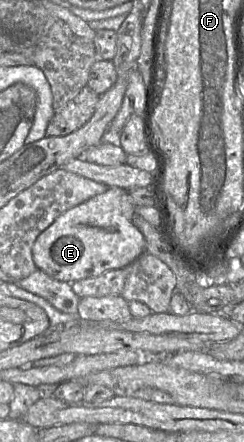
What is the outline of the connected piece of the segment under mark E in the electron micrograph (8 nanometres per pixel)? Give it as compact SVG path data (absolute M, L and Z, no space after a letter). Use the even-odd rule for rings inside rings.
M114 186L67 210L36 238L32 258L37 269L72 283L128 266L146 252L145 238L132 222L135 208L129 192Z

